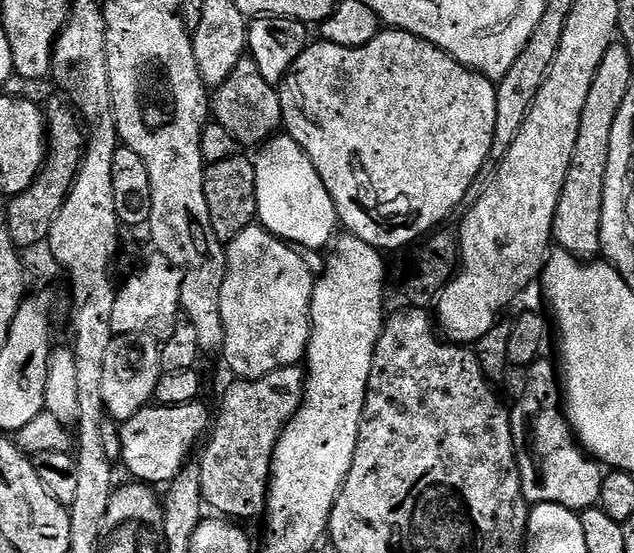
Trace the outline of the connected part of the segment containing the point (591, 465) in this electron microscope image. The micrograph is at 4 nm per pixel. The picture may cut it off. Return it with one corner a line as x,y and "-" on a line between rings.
541,359
523,370
524,390
517,395
516,402
511,402
510,405
512,415
510,427
514,435
518,475
522,479
522,495
532,505
554,503
573,511
594,509
600,503
605,470
601,462
585,452
576,434
572,432
572,424
568,422
566,405
562,400
562,381
558,376
558,365
555,360
553,361

